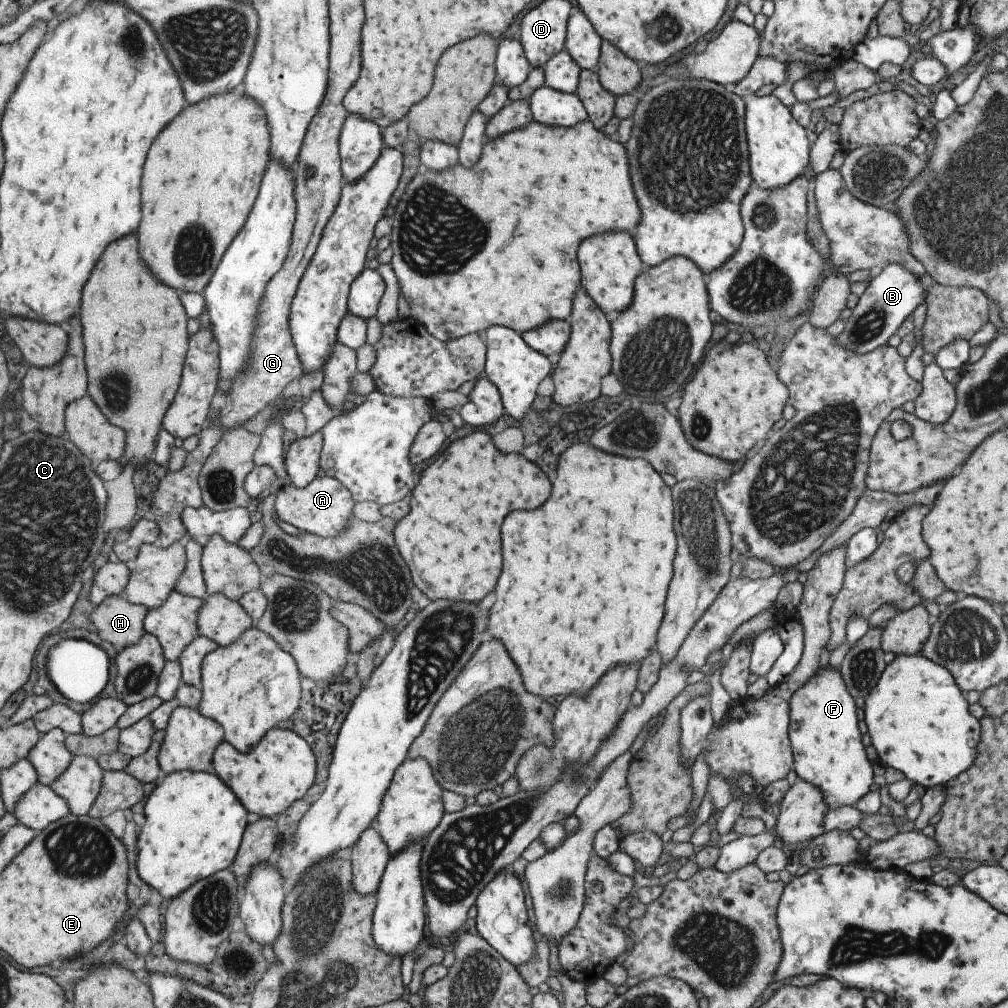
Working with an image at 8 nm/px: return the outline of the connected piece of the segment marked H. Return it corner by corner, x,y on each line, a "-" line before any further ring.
122,594
106,596
89,614
97,636
113,646
131,646
144,632
143,619
146,615
143,605
134,605

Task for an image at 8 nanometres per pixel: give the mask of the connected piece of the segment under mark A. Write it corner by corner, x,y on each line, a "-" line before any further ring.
324,475
315,477
301,488
291,484
280,486
274,500
274,511
280,520
292,524
300,532
320,537
336,537
342,531
347,519
353,517
354,503
350,492
342,484

